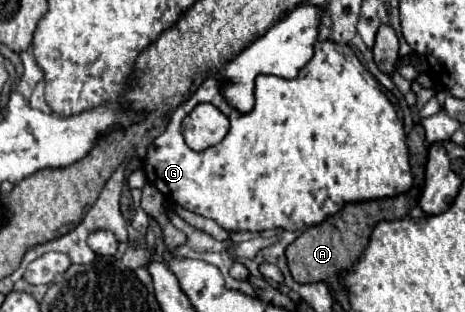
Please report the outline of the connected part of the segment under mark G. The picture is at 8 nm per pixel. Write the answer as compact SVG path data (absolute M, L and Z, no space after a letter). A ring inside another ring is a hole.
M319 41L315 45L313 59L295 79L257 75L253 93L255 107L249 113L241 113L227 103L221 95L223 85L225 81L209 77L185 103L175 109L165 133L161 133L147 149L143 163L147 181L183 209L209 217L221 223L227 231L265 231L277 227L299 231L335 215L345 203L393 197L411 187L413 175L409 167L403 120L396 106L383 93L367 67L361 65L349 45ZM197 103L213 103L231 121L231 129L225 139L203 153L191 151L181 137L181 121Z

